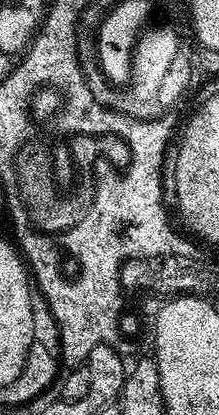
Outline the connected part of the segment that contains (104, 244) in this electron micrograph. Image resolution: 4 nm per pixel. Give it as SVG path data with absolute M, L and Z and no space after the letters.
M111 167L104 170L104 178L97 178L96 183L100 188L90 204L90 212L62 234L65 248L76 257L81 268L76 283L72 290L48 290L45 296L59 328L61 361L70 368L87 361L98 344L116 346L123 339L119 320L126 308L126 296L120 284L120 272L125 262L197 257L197 243L191 237L183 238L172 227L164 207L166 190L164 186L156 190L156 178L127 178Z

